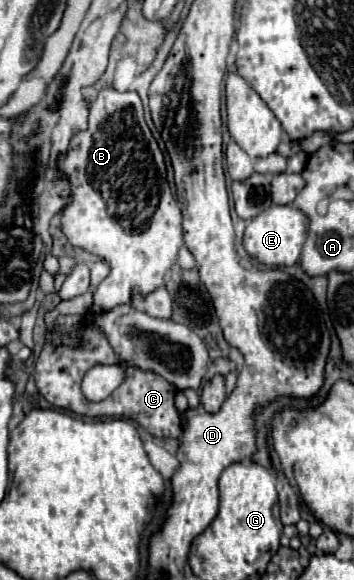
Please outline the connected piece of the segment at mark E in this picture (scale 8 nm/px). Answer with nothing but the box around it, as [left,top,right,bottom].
[244,205,308,267]

